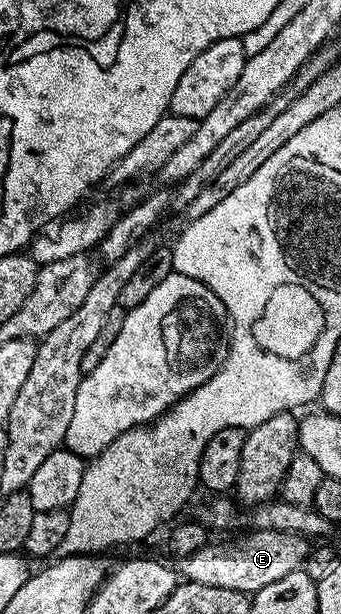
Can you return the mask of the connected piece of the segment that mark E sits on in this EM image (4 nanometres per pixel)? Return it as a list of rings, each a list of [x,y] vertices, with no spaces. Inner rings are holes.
[[[255,529],[240,541],[231,541],[228,545],[209,543],[201,547],[201,551],[193,551],[193,555],[178,558],[177,572],[183,581],[209,583],[209,587],[225,587],[253,595],[261,591],[261,587],[300,568],[312,548],[312,542],[300,533]]]

